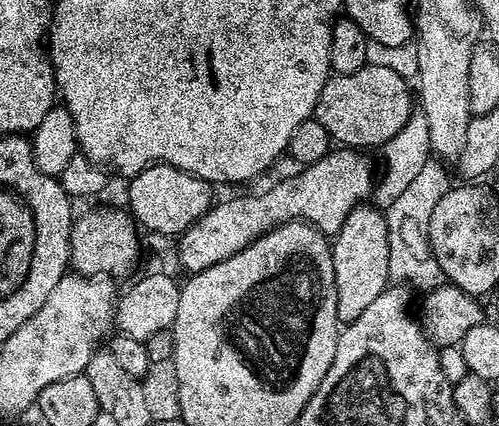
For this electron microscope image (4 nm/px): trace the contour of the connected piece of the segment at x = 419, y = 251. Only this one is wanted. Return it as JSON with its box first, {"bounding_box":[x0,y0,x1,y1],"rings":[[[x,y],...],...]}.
{"bounding_box":[385,156,451,292],"rings":[[[431,156],[412,183],[404,189],[404,193],[385,210],[386,228],[389,232],[389,280],[395,284],[419,288],[421,292],[435,290],[446,283],[441,266],[432,257],[428,244],[430,217],[437,208],[437,201],[451,187],[444,166],[446,165],[440,159]]]}

